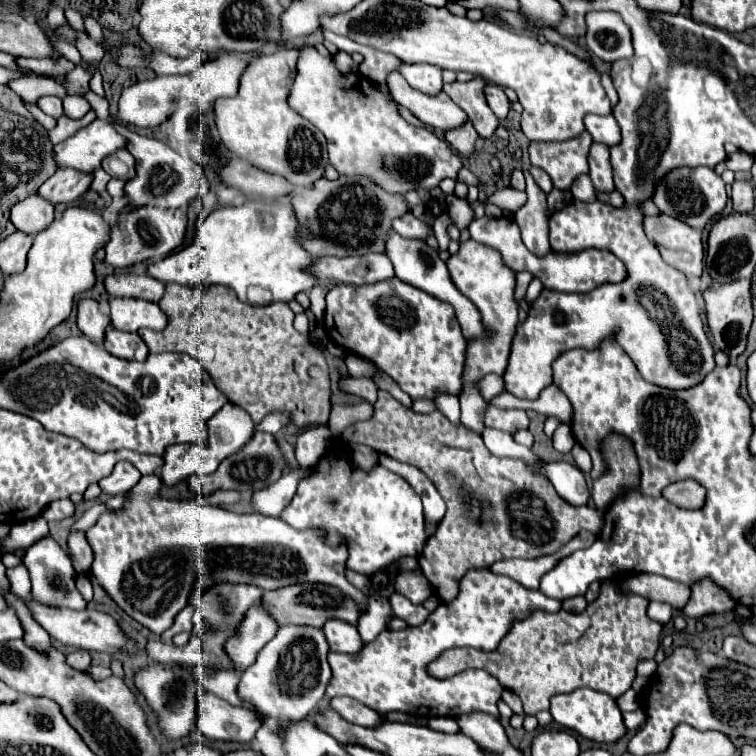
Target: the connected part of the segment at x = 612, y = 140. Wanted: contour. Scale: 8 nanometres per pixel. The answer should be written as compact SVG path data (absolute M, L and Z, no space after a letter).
M587 115L585 117L585 129L593 135L593 141L599 141L599 143L605 143L605 145L615 145L619 143L619 137L621 137L621 129L615 121L613 115Z

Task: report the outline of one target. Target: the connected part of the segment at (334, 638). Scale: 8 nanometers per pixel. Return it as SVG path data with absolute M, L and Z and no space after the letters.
M331 619L331 621L327 621L327 625L323 625L323 631L327 635L331 651L357 653L363 647L363 639L355 625L347 625L345 621Z

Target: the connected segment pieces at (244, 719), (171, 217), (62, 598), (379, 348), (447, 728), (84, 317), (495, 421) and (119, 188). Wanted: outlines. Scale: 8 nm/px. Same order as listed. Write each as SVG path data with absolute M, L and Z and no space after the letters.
M201 691L199 695L197 725L209 739L239 743L251 741L261 727L259 719L247 713L247 709L227 705L223 699L207 691Z
M139 207L123 211L113 225L111 241L107 243L107 263L113 267L131 267L149 259L163 259L183 243L187 227L187 213L183 209L161 209L161 207Z
M45 537L43 541L37 541L31 545L31 549L23 555L23 565L29 571L31 577L31 597L37 603L59 607L59 609L85 609L85 599L75 587L75 569L71 563L69 553L51 537Z
M393 277L381 283L371 285L339 285L327 293L327 309L325 309L325 331L329 341L351 351L357 357L365 357L373 361L379 369L383 369L389 377L397 381L397 385L413 399L429 399L433 401L437 393L461 395L463 391L463 369L465 369L465 351L467 341L459 333L459 323L455 321L455 313L451 305L435 299L433 295L403 283Z
M431 717L431 719L427 721L427 725L429 725L431 729L439 729L439 731L443 731L443 733L455 733L455 729L459 729L459 727L455 725L455 719L451 719L451 717Z
M83 299L77 307L77 325L85 337L95 343L103 343L105 329L109 327L109 315L99 311L99 303L93 299Z
M495 409L497 413L491 413L489 419L485 419L485 427L495 427L507 433L515 433L515 429L527 429L529 419L523 409Z
M112 178L107 184L107 192L113 199L121 199L124 197L125 181Z

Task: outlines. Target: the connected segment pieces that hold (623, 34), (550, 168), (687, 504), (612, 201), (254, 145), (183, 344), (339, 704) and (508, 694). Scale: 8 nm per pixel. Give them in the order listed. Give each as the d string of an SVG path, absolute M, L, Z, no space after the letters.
M591 11L585 15L587 47L603 61L631 57L631 33L621 17L611 11Z
M585 130L567 141L531 141L529 159L531 165L541 167L551 177L553 185L561 191L569 191L575 177L589 171L587 155L591 147L591 135Z
M693 479L673 483L665 489L665 499L685 509L701 509L705 503L705 489Z
M613 190L611 193L598 192L597 199L616 208L620 208L625 204L623 196L616 190Z
M283 49L251 61L239 79L237 95L215 101L213 109L217 131L227 149L241 159L259 165L259 169L279 173L293 185L305 187L323 175L327 165L327 149L323 133L287 103L287 95L295 79L297 55L299 51Z
M169 283L163 301L159 307L167 313L169 325L163 331L139 329L141 339L147 343L153 353L185 353L197 359L205 369L209 369L215 385L227 393L229 401L243 407L255 423L271 411L291 411L293 425L285 427L281 435L295 435L303 425L327 425L331 411L331 381L327 371L327 361L323 355L325 339L319 337L317 327L309 335L301 335L293 327L293 311L287 303L271 303L267 307L253 307L237 299L235 291L225 285L209 285L209 287L189 287Z
M337 697L335 699L335 711L349 723L353 725L361 725L361 727L377 727L381 723L385 723L385 717L379 715L377 711L369 709L367 705L361 705L355 699L347 699L347 697Z
M503 691L503 701L511 707L511 711L513 713L523 713L523 705L521 705L521 699L519 699L519 695L517 693L513 693L513 691Z

